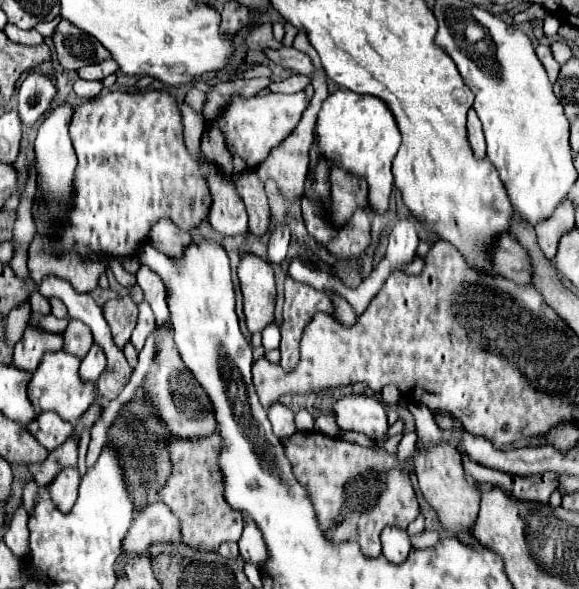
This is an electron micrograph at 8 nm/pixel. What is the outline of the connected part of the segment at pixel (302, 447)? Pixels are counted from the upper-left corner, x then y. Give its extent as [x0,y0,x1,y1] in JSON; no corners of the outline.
[284,433,418,557]

